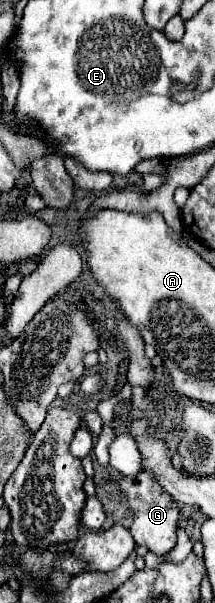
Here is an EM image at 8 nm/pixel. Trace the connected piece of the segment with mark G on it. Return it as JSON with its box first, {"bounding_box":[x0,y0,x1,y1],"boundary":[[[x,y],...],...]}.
{"bounding_box":[109,469,181,555],"boundary":[[[111,469],[109,477],[111,477],[111,481],[115,481],[119,485],[121,493],[125,495],[127,507],[133,513],[133,523],[131,523],[129,531],[131,531],[135,543],[145,545],[155,555],[169,553],[177,543],[177,527],[179,527],[179,517],[181,517],[181,509],[179,509],[177,501],[171,499],[171,495],[167,495],[149,473],[123,475],[123,473]]]}

